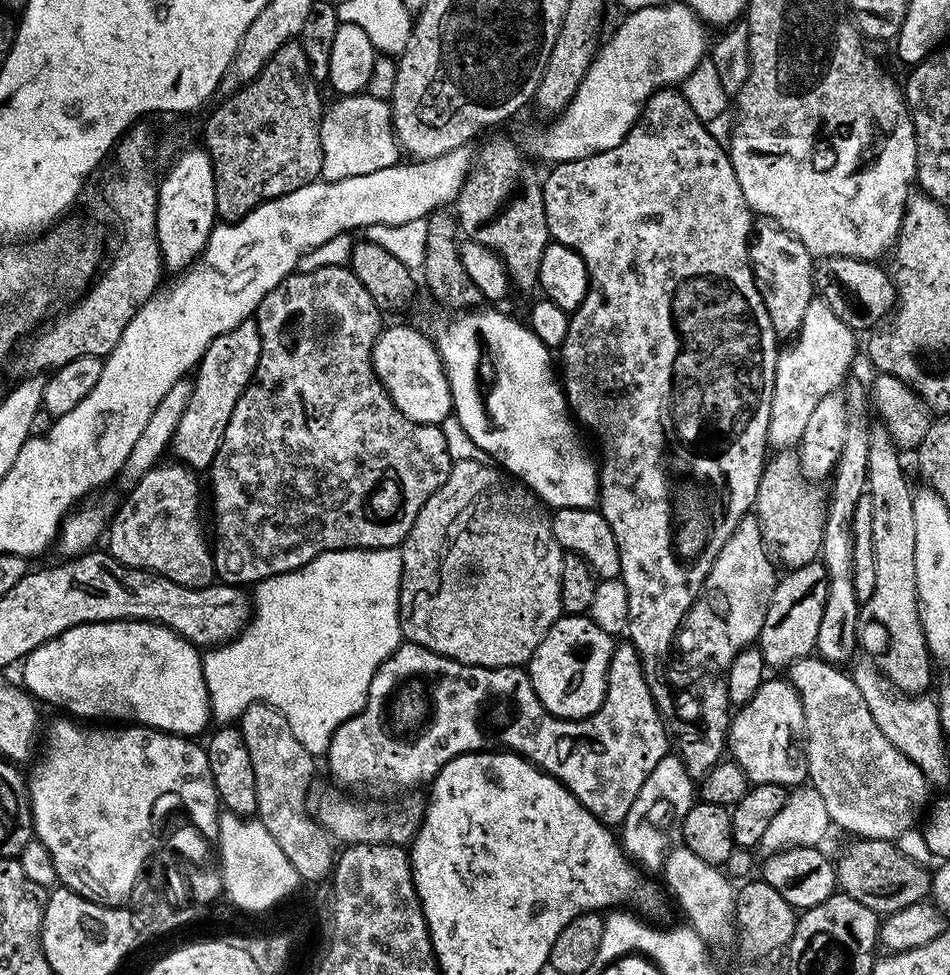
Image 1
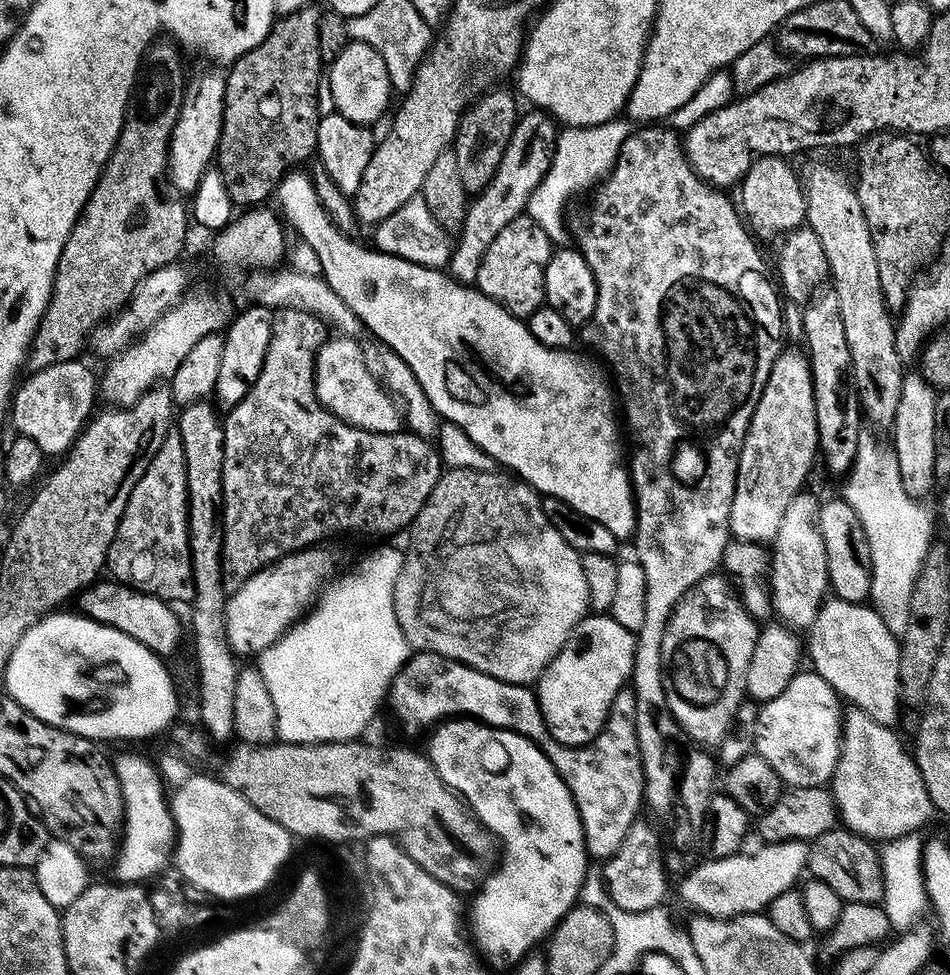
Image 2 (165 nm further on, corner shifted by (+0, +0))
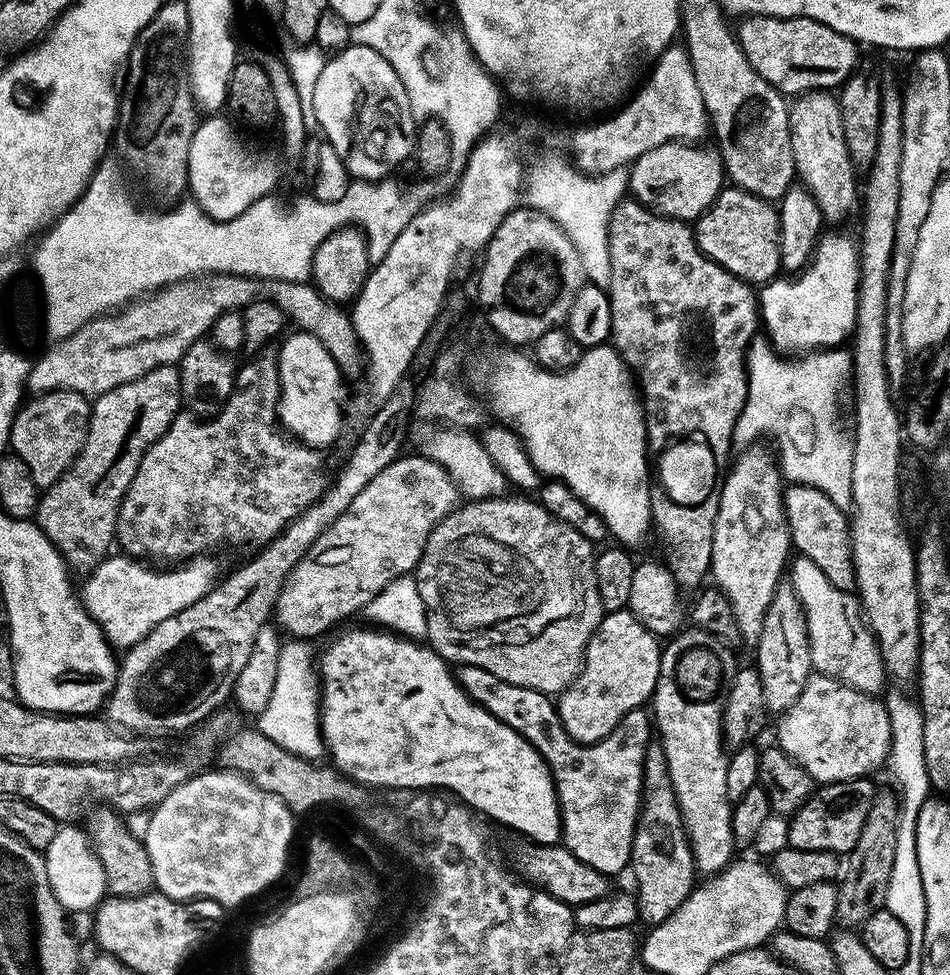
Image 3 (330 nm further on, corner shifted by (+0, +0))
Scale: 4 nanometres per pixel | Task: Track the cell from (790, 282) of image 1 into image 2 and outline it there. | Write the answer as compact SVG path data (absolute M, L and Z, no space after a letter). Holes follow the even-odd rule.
M762 156L757 158L750 166L750 170L745 174L743 180L738 185L740 191L740 200L738 196L738 208L742 213L749 229L757 237L776 236L783 237L784 233L792 232L794 229L801 227L807 221L808 207L804 197L804 185L801 177L796 177L796 172L791 168L789 161L782 156Z

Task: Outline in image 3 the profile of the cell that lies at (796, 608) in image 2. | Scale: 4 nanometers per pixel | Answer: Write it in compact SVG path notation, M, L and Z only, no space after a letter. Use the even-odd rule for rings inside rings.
M781 583L766 610L759 638L754 641L756 661L754 667L762 682L764 706L769 713L783 714L802 694L809 676L813 675L812 655L804 611L796 597L791 583Z

